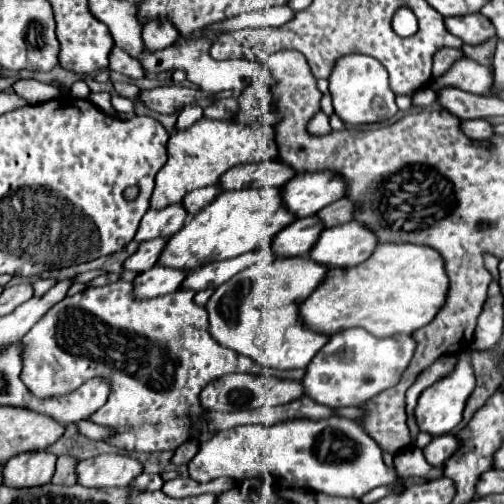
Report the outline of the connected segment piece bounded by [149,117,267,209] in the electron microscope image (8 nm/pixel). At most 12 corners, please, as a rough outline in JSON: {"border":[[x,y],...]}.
{"border":[[203,117],[171,135],[149,207],[181,203],[243,163],[259,131]]}

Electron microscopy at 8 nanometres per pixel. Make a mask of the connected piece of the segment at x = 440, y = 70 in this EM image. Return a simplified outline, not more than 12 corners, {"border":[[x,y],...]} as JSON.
{"border":[[441,49],[433,57],[433,77],[463,59],[461,49]]}

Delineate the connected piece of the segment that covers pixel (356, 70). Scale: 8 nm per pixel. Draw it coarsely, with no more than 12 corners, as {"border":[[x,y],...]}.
{"border":[[341,57],[329,77],[345,125],[397,113],[387,71],[373,57]]}

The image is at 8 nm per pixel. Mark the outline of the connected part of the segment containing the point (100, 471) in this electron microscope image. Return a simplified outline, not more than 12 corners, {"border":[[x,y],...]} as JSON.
{"border":[[127,455],[79,461],[83,487],[127,487],[141,463]]}

